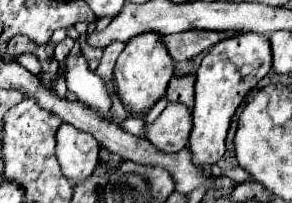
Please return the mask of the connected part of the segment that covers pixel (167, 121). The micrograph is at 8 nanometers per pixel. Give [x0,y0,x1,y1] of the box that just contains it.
[147,103,191,153]

